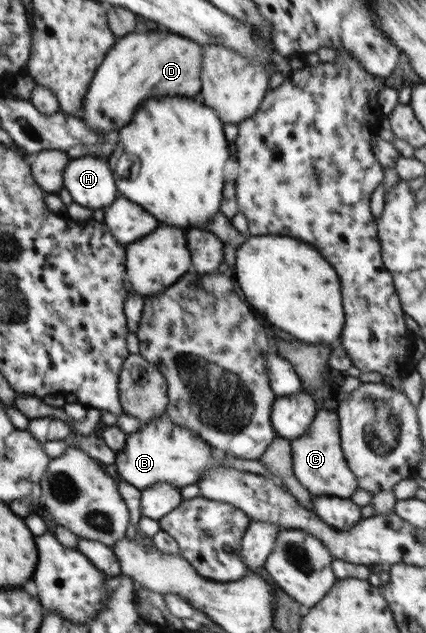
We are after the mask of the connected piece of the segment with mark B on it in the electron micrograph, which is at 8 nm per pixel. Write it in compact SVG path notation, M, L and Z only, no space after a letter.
M163 414L128 435L125 448L116 453L112 472L139 490L153 484L171 484L173 488L182 489L199 483L205 469L223 467L223 464L224 462L214 455L212 446L199 434L174 423Z

